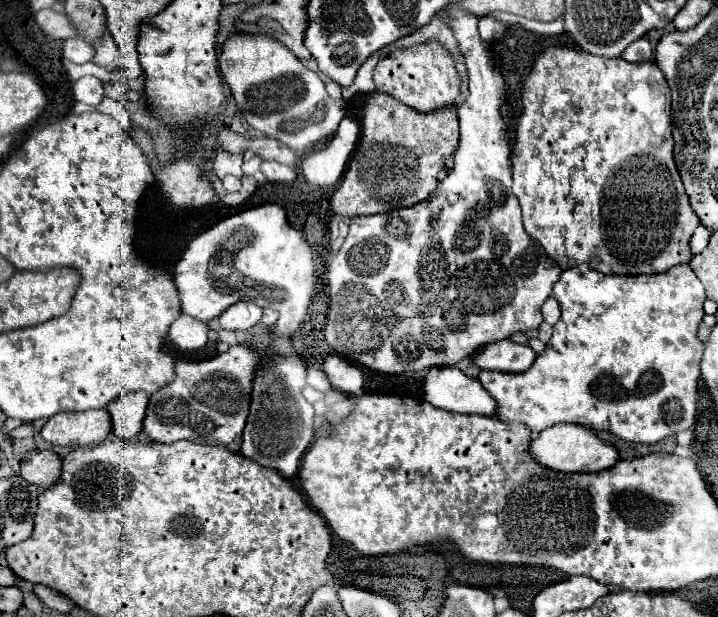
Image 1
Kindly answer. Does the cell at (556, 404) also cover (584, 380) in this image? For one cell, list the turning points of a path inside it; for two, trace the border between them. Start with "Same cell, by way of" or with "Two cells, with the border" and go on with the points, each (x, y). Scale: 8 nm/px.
Same cell, by way of (566, 390)

